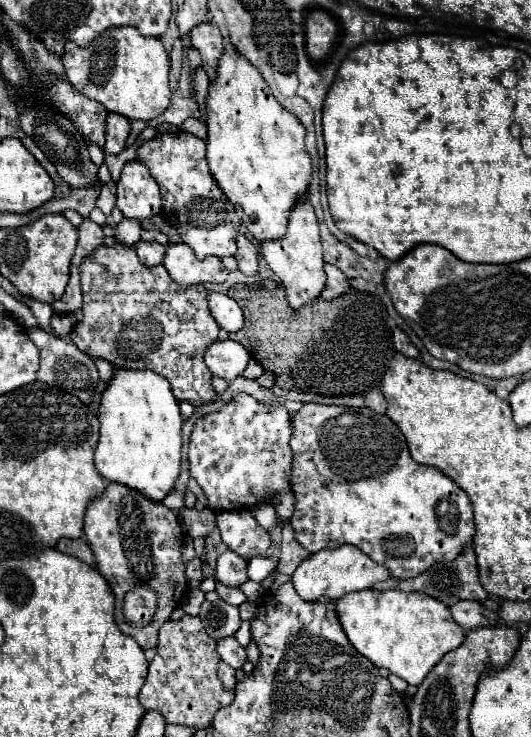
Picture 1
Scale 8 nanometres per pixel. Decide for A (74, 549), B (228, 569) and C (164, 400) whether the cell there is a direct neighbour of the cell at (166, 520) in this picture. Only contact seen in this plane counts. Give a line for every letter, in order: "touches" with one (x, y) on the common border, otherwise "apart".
A: touches (91, 550)
B: apart
C: touches (135, 489)

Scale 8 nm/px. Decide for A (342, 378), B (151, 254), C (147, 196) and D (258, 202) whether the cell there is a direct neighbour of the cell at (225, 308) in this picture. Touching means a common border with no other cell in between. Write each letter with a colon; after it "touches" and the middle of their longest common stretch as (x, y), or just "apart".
A: touches (240, 309)
B: apart
C: apart
D: apart

